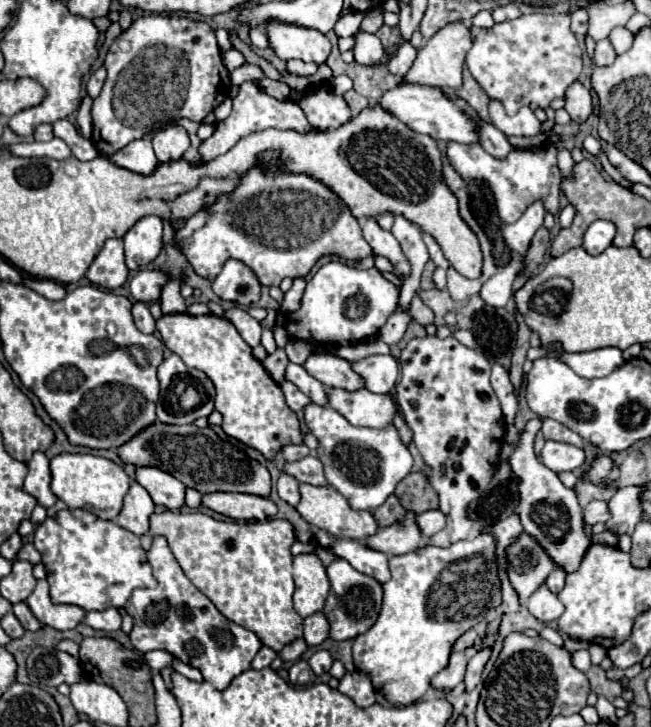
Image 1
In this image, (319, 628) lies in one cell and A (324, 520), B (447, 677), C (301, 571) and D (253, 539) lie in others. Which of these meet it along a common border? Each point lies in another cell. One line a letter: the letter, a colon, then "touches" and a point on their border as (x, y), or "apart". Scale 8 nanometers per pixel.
A: apart
B: apart
C: touches (313, 613)
D: touches (302, 627)

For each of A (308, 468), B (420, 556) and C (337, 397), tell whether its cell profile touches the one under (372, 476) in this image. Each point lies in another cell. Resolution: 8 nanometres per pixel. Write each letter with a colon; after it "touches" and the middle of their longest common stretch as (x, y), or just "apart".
A: touches (323, 470)
B: apart
C: touches (354, 424)

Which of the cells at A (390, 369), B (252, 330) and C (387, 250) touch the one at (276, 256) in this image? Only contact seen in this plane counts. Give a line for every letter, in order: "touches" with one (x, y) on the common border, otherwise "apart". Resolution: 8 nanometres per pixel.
A: apart
B: apart
C: touches (366, 240)

